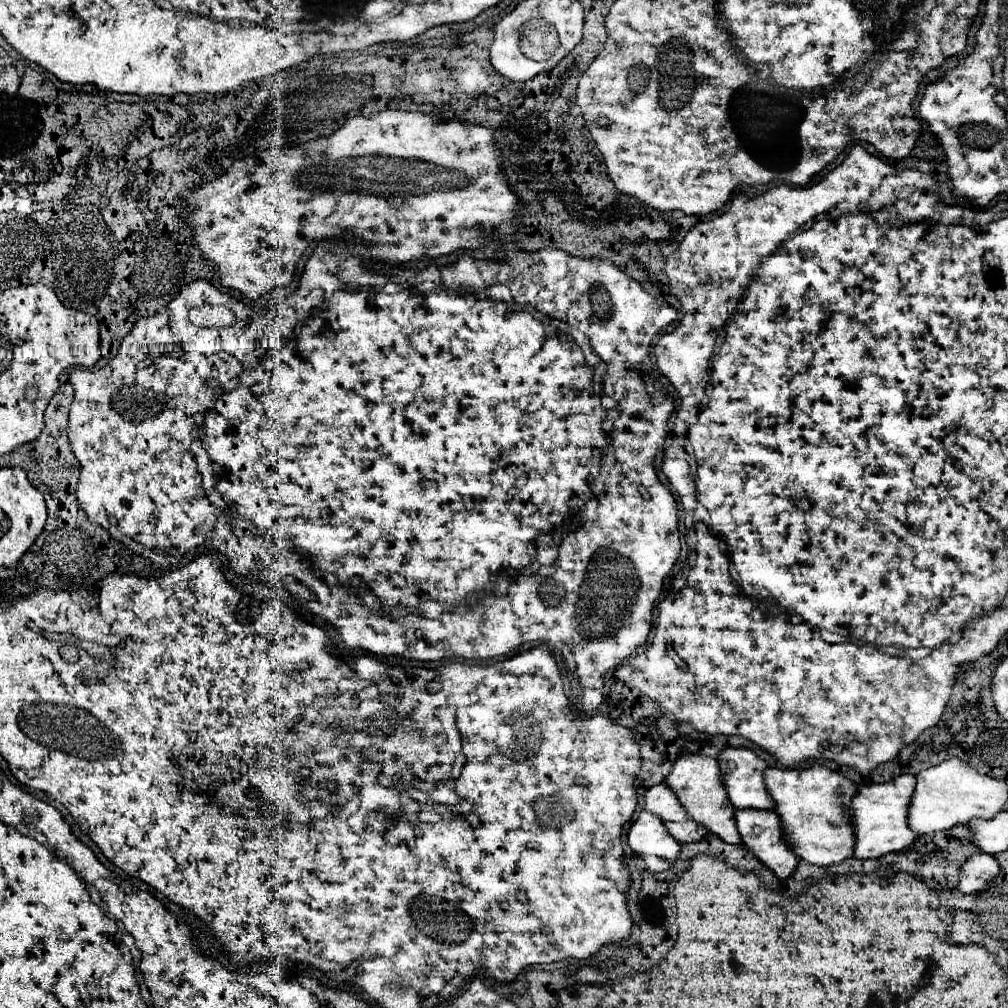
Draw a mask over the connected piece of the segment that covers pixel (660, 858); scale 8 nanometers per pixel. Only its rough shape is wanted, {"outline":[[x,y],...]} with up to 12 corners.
{"outline":[[642,810],[630,848],[650,872],[674,866],[680,844],[662,818]]}

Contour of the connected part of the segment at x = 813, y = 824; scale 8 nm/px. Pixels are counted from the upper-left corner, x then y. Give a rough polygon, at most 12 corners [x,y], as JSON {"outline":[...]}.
{"outline":[[822,764],[768,768],[802,860],[854,856],[854,782]]}

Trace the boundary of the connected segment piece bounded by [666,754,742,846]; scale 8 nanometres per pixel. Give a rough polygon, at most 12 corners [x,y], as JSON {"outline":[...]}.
{"outline":[[674,762],[666,784],[686,812],[728,844],[742,844],[718,762]]}

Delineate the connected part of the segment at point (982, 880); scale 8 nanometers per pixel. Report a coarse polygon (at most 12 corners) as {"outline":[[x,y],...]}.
{"outline":[[976,852],[960,870],[958,890],[980,892],[1000,874],[1000,864]]}

